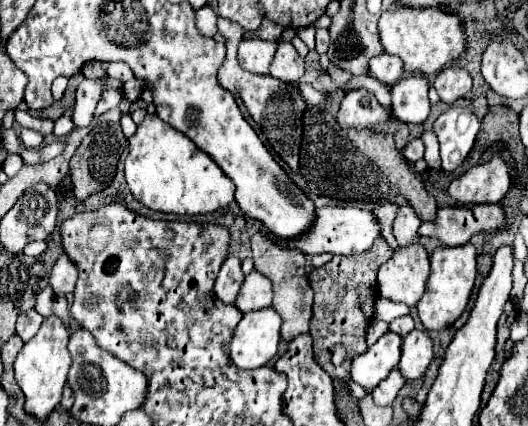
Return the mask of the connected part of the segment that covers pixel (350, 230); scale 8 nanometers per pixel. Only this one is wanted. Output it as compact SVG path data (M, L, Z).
M322 207L316 209L316 217L308 231L304 231L298 237L292 239L282 239L278 235L268 233L268 237L288 249L298 249L304 255L320 255L320 253L332 253L332 255L354 255L362 253L372 247L372 241L380 237L380 225L372 217L370 211L356 209L356 207Z

